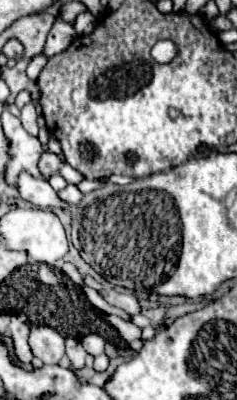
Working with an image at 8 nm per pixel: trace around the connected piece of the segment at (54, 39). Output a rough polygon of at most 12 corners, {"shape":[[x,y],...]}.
{"shape":[[56,19],[42,55],[62,53],[74,37],[74,27]]}

